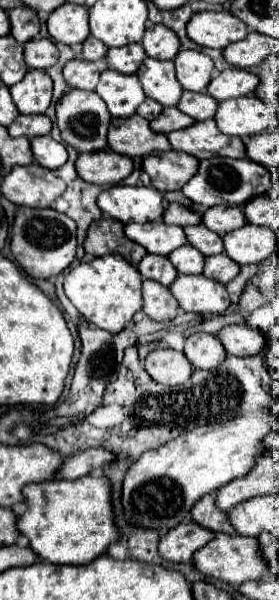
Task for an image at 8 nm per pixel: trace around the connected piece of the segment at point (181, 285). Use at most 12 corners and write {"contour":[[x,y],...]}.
{"contour":[[177,275],[169,289],[185,311],[219,315],[225,287],[205,275]]}

